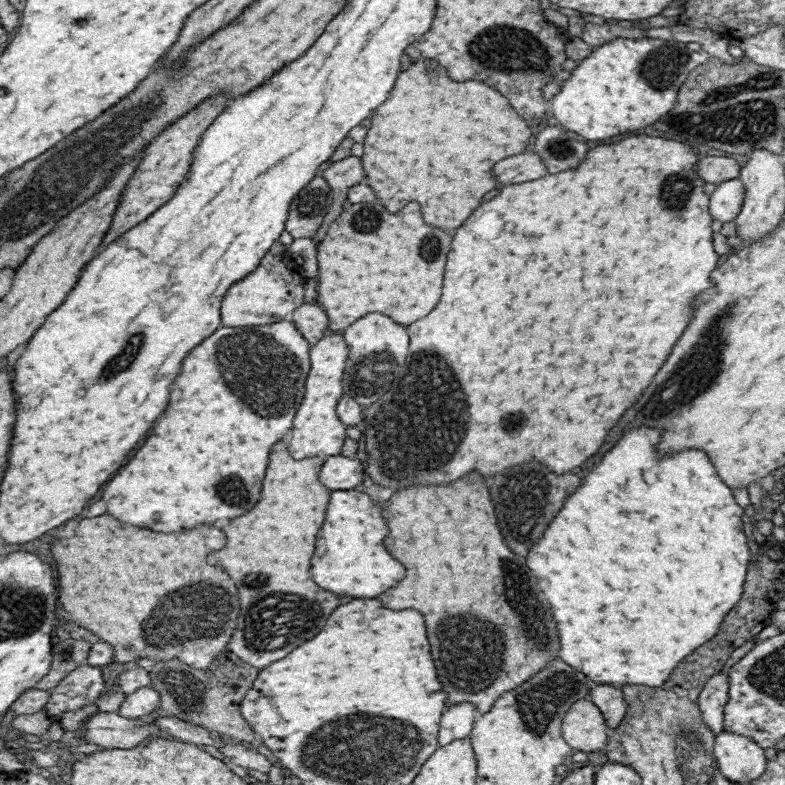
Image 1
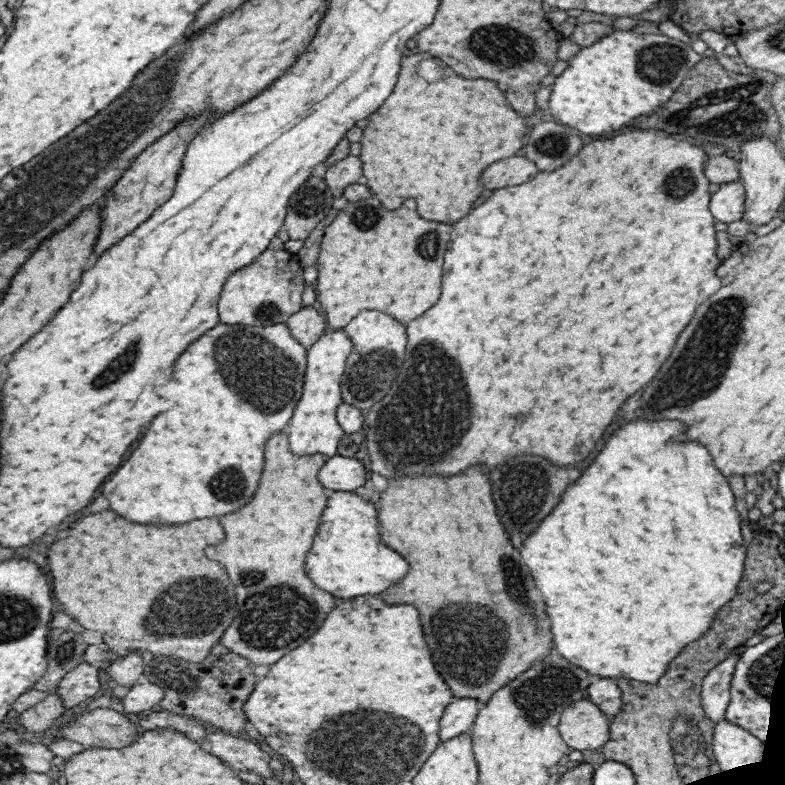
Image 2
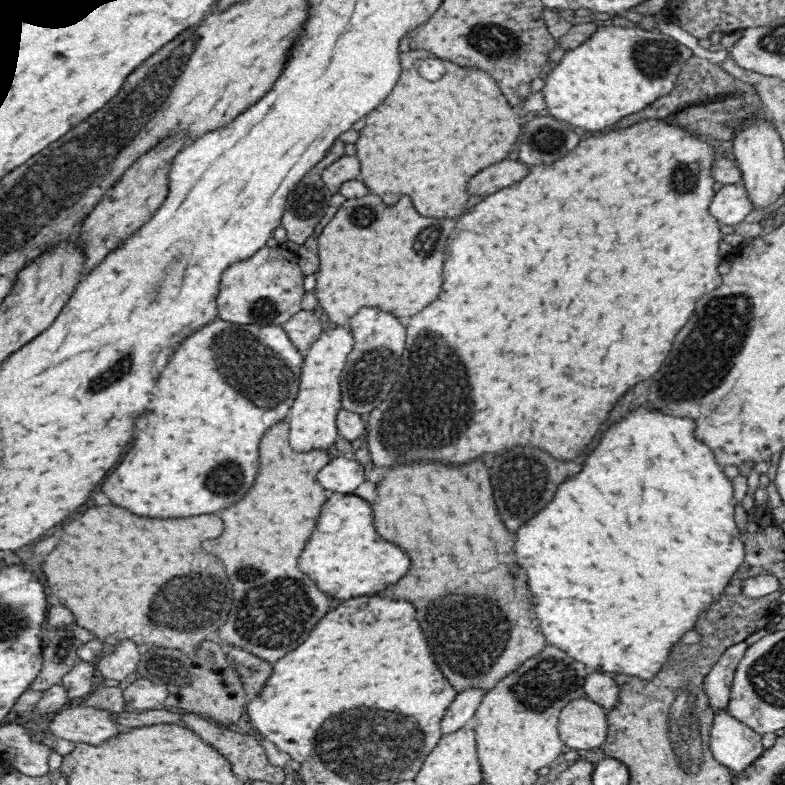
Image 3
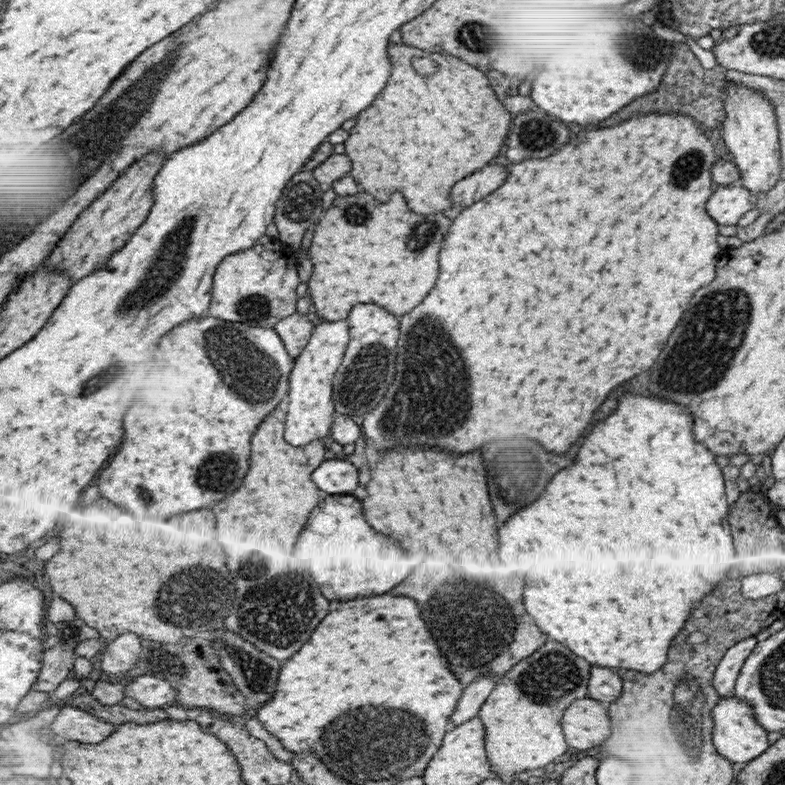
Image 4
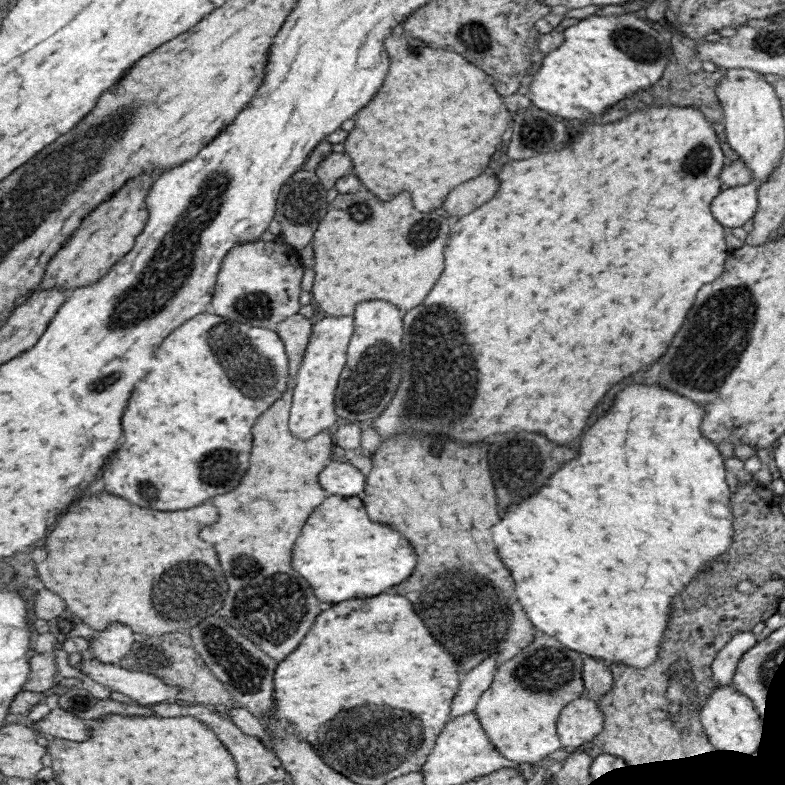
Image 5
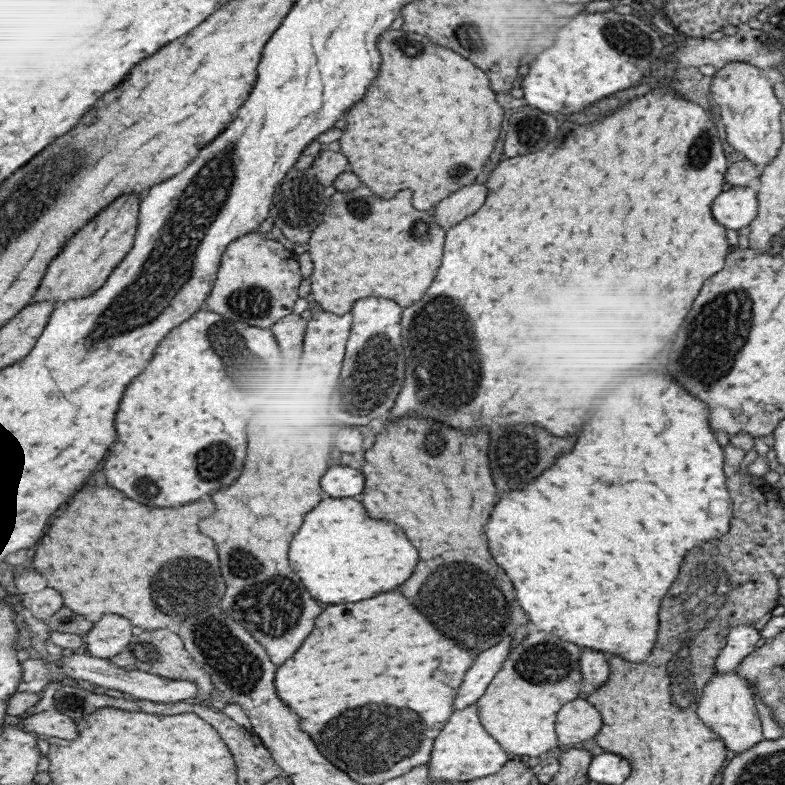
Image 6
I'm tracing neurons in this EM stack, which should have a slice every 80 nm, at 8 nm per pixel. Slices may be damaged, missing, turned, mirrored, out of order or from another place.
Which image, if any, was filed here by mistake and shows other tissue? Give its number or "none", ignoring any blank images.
none

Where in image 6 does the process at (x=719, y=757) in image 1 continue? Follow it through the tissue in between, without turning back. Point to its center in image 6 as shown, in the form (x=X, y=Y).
(x=726, y=704)

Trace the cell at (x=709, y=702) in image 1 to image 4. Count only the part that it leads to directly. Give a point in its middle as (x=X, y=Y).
(x=729, y=664)

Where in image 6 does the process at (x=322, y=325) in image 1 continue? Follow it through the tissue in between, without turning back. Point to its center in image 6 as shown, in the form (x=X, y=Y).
(x=256, y=519)

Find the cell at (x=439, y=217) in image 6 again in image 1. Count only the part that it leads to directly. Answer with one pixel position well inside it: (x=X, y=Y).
(x=526, y=167)

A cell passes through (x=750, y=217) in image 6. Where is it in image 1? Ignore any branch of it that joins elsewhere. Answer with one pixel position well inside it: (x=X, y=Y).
(x=726, y=200)

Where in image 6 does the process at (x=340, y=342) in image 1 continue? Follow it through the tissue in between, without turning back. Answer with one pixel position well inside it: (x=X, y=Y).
(x=325, y=354)

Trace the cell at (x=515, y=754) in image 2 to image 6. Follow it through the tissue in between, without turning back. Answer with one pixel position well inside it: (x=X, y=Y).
(x=540, y=676)

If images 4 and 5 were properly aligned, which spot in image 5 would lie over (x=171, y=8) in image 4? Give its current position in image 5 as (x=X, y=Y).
(x=176, y=8)

